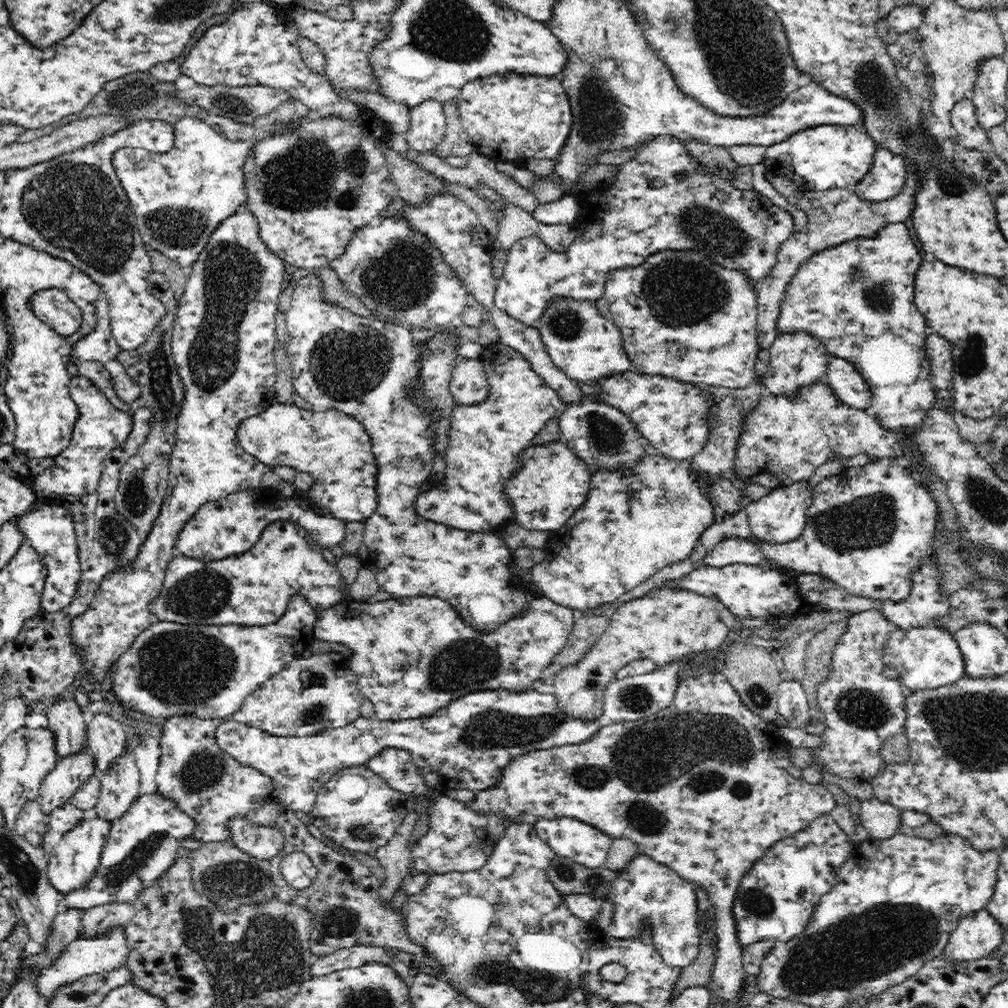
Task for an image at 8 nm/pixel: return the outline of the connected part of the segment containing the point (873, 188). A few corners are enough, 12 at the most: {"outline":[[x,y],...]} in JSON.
{"outline":[[878,150],[872,174],[854,188],[870,200],[904,191],[908,160]]}

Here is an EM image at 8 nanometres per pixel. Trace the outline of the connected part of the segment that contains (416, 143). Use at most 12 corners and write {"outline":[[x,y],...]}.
{"outline":[[443,105],[411,110],[404,134],[414,157],[433,155],[447,132]]}

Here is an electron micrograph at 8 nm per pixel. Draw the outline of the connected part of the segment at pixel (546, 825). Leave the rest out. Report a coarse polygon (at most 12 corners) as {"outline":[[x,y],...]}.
{"outline":[[568,815],[533,827],[557,856],[601,868],[613,840]]}

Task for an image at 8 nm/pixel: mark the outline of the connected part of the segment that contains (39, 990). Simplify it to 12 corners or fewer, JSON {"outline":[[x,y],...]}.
{"outline":[[123,923],[81,930],[32,988],[50,1006],[60,989],[127,963]]}

